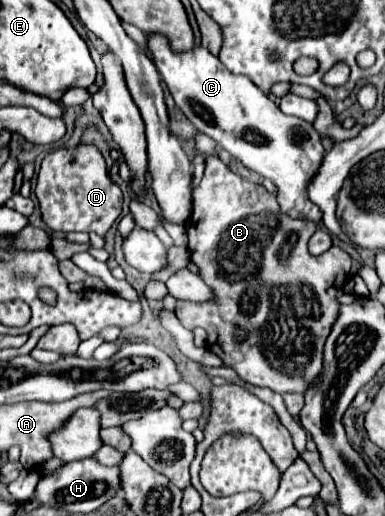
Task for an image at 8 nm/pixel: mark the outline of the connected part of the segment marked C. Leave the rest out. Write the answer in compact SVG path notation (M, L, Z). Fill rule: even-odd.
M150 35L148 47L176 105L194 123L194 127L216 139L220 147L242 161L250 171L272 179L278 187L278 203L286 215L320 223L322 213L306 195L306 185L320 167L324 153L316 129L308 121L284 115L278 105L246 75L230 73L222 61L204 47L174 53L170 51L168 41L160 35Z

